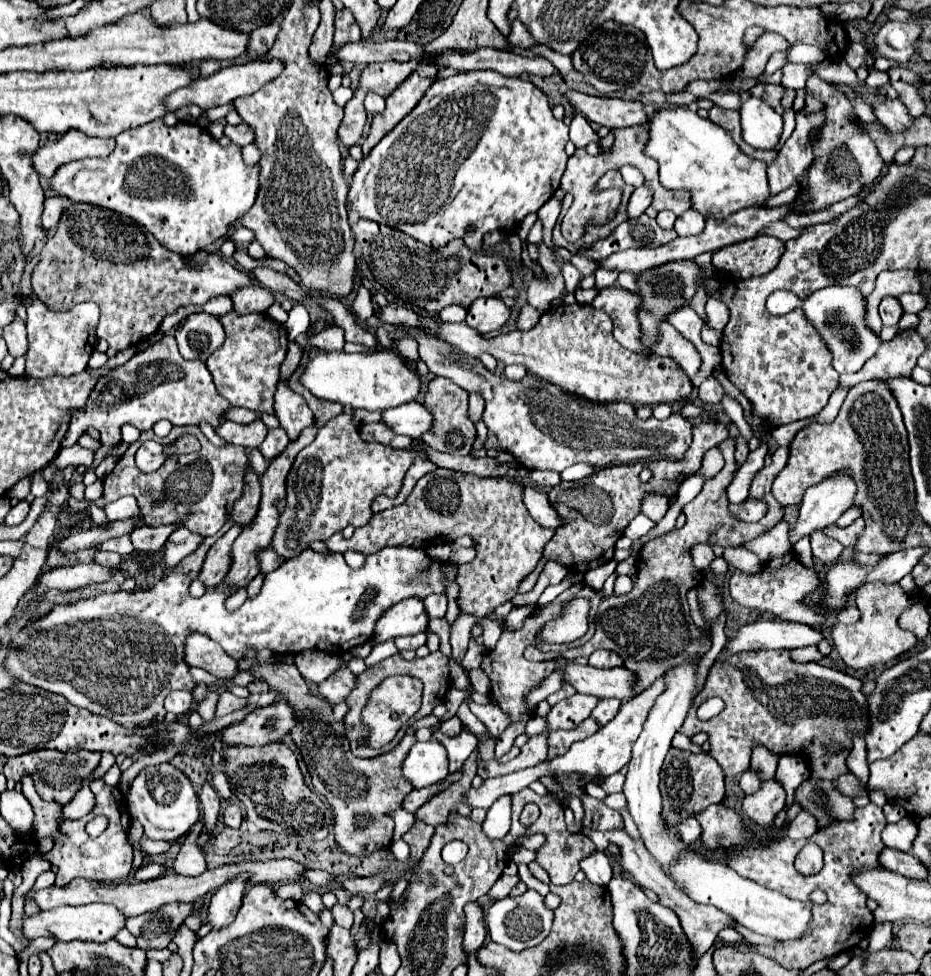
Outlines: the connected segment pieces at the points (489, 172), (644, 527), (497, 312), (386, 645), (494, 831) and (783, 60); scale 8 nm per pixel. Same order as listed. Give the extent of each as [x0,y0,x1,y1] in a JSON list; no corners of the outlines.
[[349,70,569,250],[625,514,655,540],[467,298,509,334],[367,640,397,666],[483,796,511,840],[765,52,787,74]]

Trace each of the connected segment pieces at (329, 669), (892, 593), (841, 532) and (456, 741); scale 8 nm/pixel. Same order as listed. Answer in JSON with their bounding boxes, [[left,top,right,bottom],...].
[[295,652,341,684],[831,582,915,668],[823,518,863,548],[434,730,479,774]]

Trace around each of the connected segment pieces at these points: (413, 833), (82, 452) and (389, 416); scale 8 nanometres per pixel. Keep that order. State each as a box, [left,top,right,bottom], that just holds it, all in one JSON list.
[[403,822,435,862],[52,443,93,469],[383,402,433,440]]

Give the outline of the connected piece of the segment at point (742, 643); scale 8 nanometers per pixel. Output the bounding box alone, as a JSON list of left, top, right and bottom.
[719,620,823,660]

